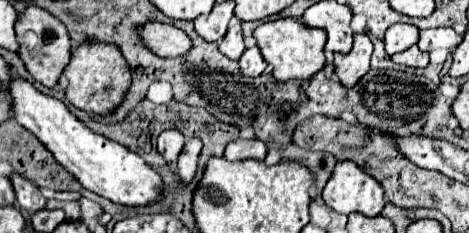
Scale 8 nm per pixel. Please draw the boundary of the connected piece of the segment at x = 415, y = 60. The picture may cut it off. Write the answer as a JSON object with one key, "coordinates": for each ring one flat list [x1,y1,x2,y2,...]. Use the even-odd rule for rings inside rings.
{"coordinates":[[417,44,411,46,411,48,405,50,405,52,399,52,397,56,391,56,391,58,393,58,393,62,397,62,397,64,405,64,405,66,413,66,413,68,425,68,425,66,429,64,429,54,427,54,427,52,421,52,421,50,417,48]]}

